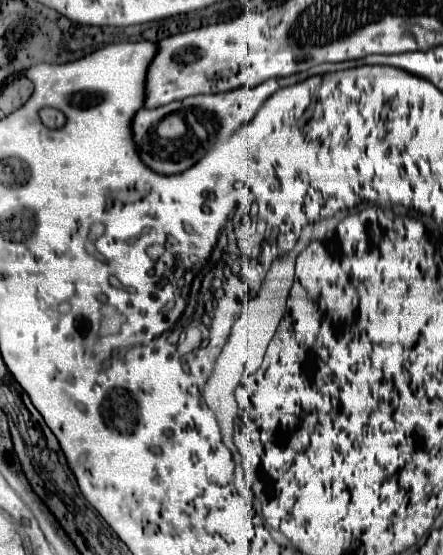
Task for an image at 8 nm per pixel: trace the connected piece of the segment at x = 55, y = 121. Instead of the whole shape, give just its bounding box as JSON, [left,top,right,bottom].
[39,109,65,129]

